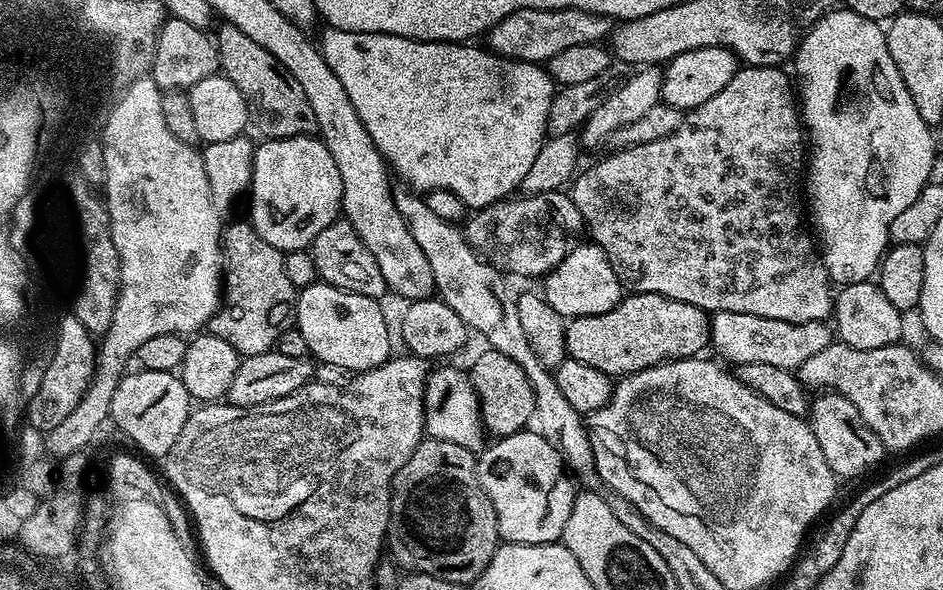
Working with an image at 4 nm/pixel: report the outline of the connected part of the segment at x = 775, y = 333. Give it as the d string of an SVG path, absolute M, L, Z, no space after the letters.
M714 312L710 316L711 351L716 351L715 355L721 361L732 366L762 362L769 366L799 370L806 358L818 354L818 350L826 350L826 346L833 343L833 329L823 320L791 324L778 318L758 318L758 314Z

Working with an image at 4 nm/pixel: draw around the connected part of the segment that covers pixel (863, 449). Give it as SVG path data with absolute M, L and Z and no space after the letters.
M821 391L820 396L811 401L810 423L814 430L814 438L818 438L818 446L822 446L822 458L826 458L826 466L838 478L844 476L860 476L868 472L883 456L886 456L884 443L866 426L866 418L858 414L854 402L837 392Z

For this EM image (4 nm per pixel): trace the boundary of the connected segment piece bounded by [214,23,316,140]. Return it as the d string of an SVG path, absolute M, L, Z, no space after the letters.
M221 23L219 27L214 39L220 55L220 72L242 90L251 127L256 127L261 132L259 135L269 140L313 135L316 132L314 109L306 98L306 90L298 86L298 78L294 78L266 46L258 46L258 42L246 38L238 26Z

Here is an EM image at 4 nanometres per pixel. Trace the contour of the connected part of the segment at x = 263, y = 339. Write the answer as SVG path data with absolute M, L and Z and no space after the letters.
M251 223L232 224L222 232L222 303L215 316L208 321L206 328L209 333L234 346L234 350L241 357L262 354L273 351L277 347L277 340L286 329L286 325L293 319L294 305L298 290L286 278L284 253L279 252L270 242L266 242L253 230Z

